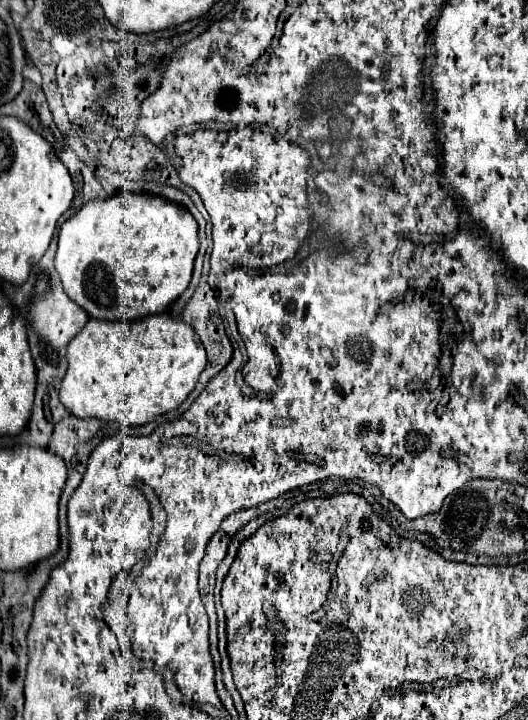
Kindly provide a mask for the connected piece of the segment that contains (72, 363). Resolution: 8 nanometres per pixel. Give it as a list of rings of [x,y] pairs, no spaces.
[[[168,313],[148,315],[136,321],[100,321],[90,319],[84,329],[68,343],[68,369],[60,385],[60,401],[76,417],[96,417],[131,427],[152,421],[172,409],[192,393],[202,369],[206,367],[206,351],[198,333],[184,321],[172,319]]]

